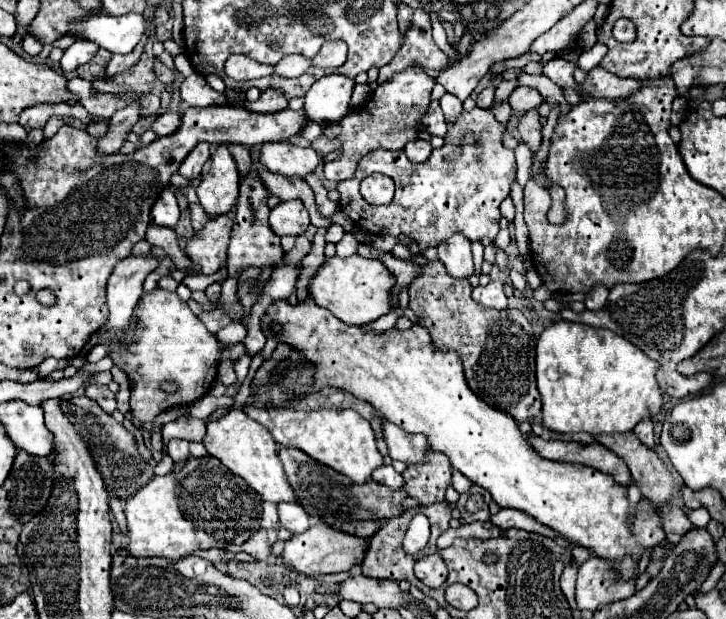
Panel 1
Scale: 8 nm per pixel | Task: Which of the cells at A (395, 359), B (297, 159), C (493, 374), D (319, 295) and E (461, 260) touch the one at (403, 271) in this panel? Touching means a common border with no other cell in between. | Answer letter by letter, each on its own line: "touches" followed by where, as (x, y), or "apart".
A: apart
B: apart
C: touches (417, 276)
D: touches (394, 278)
E: apart

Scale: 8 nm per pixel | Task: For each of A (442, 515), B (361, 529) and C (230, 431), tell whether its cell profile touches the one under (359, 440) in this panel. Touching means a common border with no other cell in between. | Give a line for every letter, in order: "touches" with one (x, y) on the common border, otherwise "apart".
A: apart
B: apart
C: touches (262, 424)

